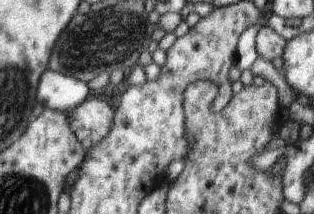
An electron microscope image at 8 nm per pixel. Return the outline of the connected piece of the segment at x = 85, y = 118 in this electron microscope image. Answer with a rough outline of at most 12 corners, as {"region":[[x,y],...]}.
{"region":[[91,97],[66,112],[85,151],[113,125],[114,102]]}

